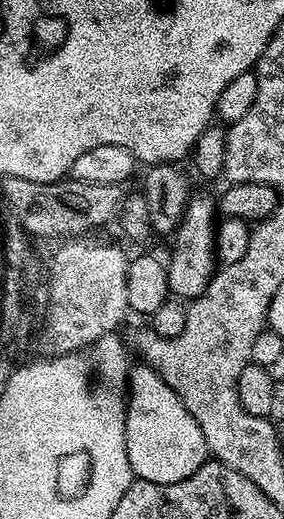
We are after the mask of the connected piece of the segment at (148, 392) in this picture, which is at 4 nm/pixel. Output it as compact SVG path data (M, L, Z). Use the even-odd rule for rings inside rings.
M133 363L127 378L125 402L125 442L127 459L133 468L134 478L151 483L179 483L205 464L210 456L205 446L199 423L183 407L183 403L163 383L163 379L150 365Z

